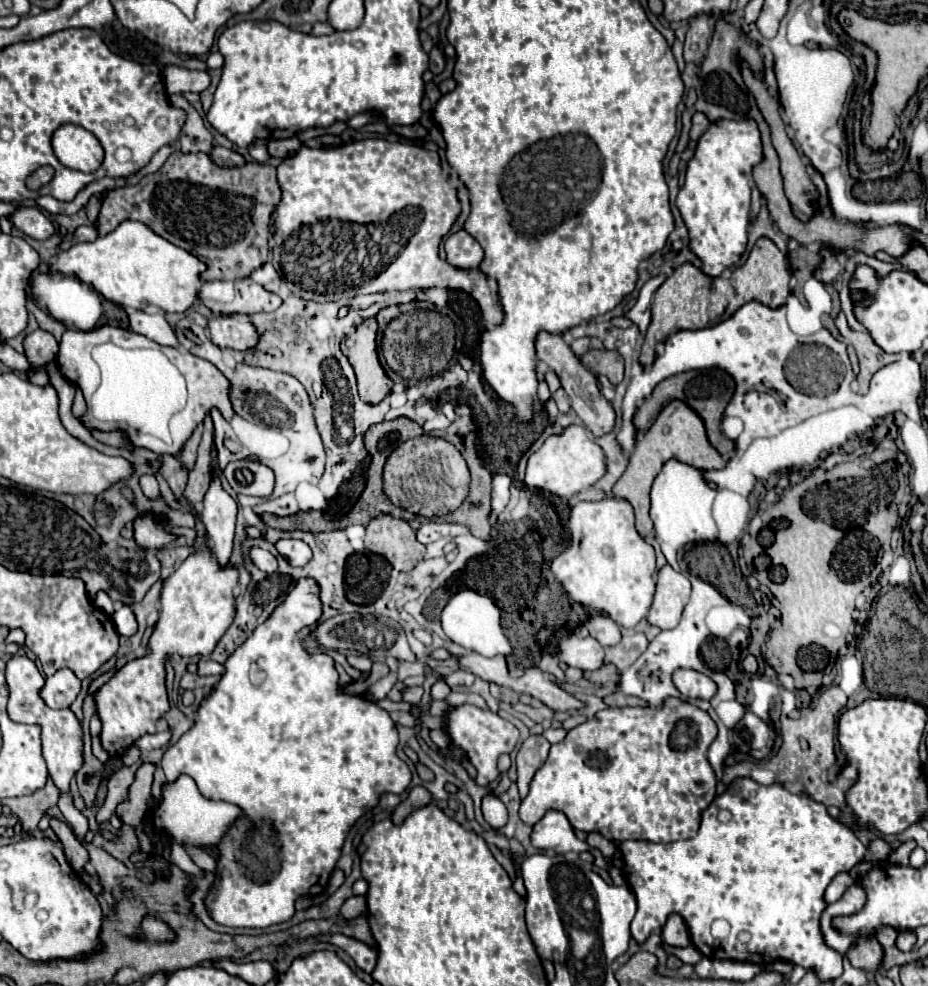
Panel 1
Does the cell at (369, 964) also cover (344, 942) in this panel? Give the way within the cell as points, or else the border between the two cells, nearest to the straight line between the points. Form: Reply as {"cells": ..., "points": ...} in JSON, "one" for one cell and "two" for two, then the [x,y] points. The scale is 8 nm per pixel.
{"cells":"one","points":[[372,962],[370,955]]}

